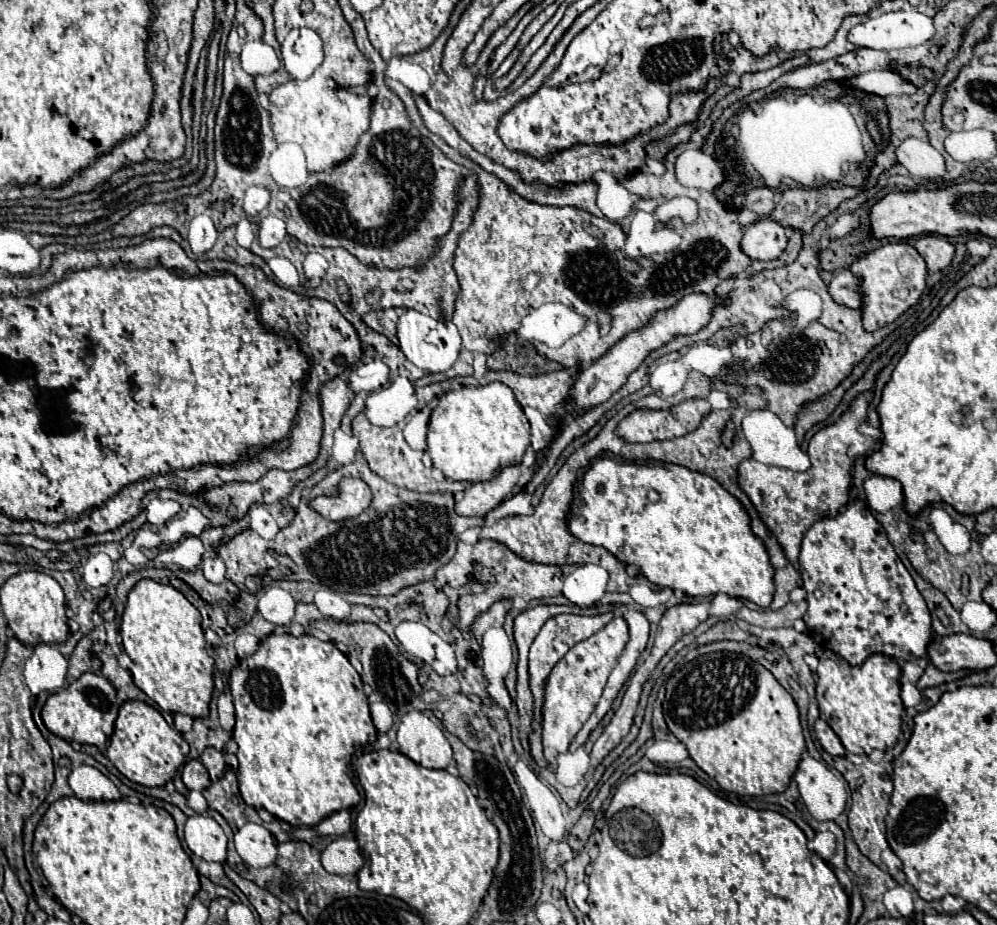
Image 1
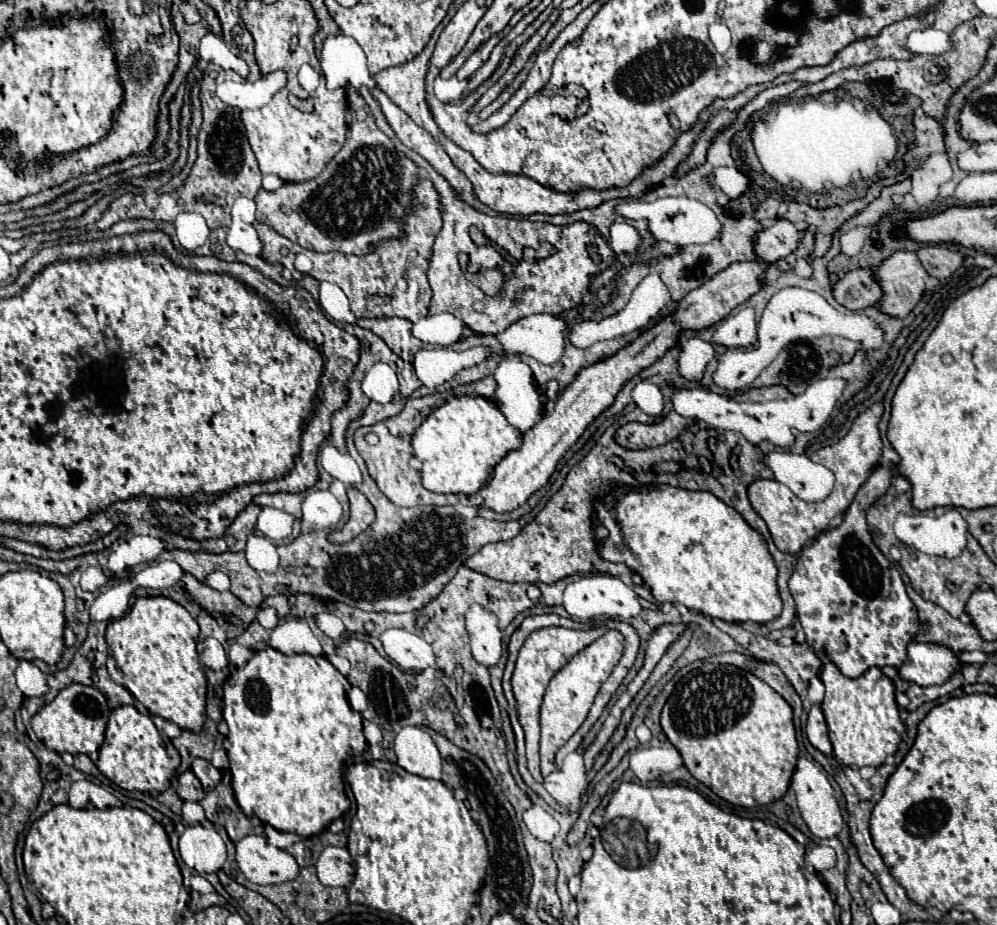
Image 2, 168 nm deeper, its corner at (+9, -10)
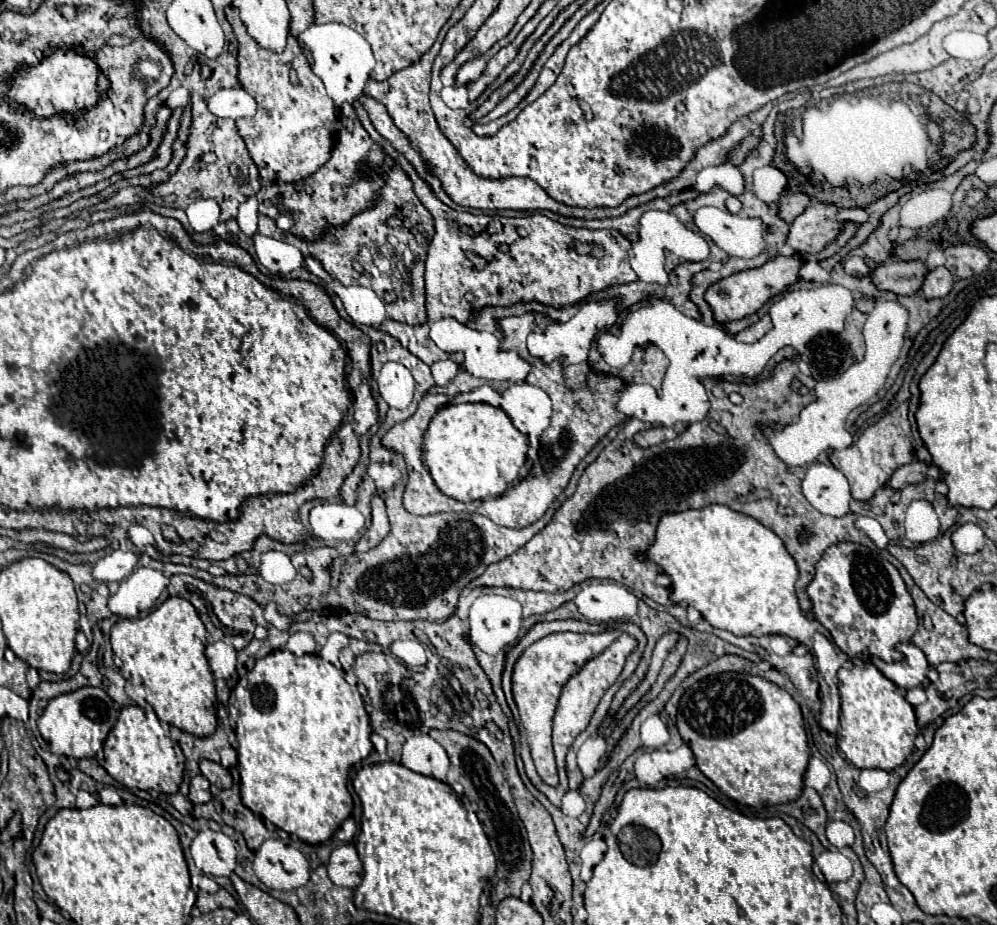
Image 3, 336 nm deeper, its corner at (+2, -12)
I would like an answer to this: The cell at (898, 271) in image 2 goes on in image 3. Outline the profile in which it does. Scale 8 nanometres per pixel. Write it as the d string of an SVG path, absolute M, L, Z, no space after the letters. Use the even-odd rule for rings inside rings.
M936 267L922 285L922 295L926 299L934 299L934 297L946 297L952 287L954 287L956 277L946 269L946 267Z

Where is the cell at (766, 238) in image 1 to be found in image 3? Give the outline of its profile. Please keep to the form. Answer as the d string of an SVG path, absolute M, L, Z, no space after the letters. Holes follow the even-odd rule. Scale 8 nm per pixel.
M812 203L790 225L788 245L796 253L820 253L842 231L844 221L838 221L838 213L840 209L834 203Z

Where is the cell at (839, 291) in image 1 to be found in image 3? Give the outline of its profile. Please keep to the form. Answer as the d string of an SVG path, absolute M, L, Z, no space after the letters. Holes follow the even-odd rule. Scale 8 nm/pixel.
M890 259L888 263L874 267L874 283L878 289L892 291L896 295L914 295L920 291L928 271L932 271L932 267L924 261Z

